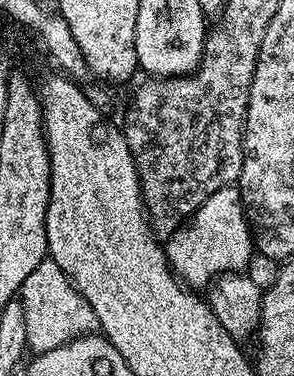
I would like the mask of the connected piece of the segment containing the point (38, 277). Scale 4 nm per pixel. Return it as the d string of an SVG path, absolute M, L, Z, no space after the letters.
M48 257L27 275L19 300L26 320L27 347L34 354L54 350L65 342L92 334L100 328L91 305L79 295L62 268Z

